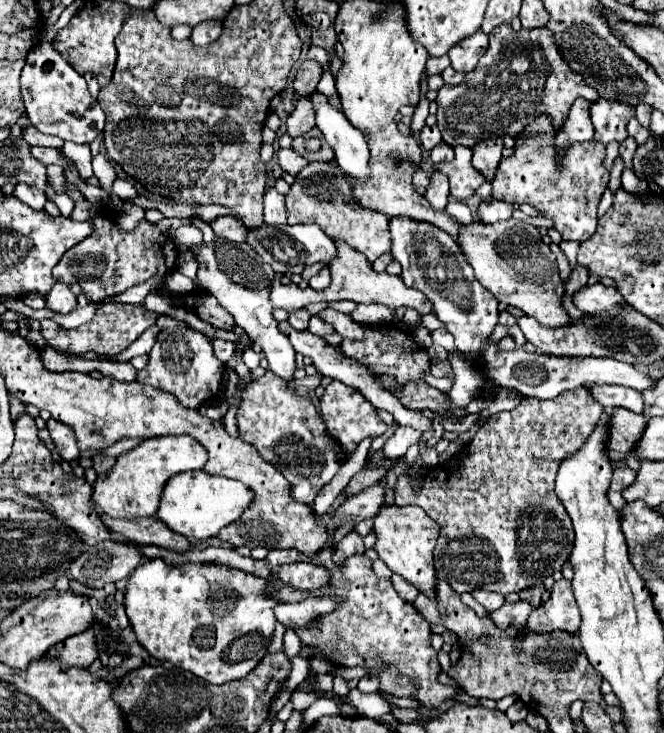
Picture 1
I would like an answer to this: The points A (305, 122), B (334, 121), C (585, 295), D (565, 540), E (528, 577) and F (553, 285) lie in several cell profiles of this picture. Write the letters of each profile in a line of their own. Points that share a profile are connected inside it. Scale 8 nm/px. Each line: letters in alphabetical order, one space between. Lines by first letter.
A
B
C
D E
F

